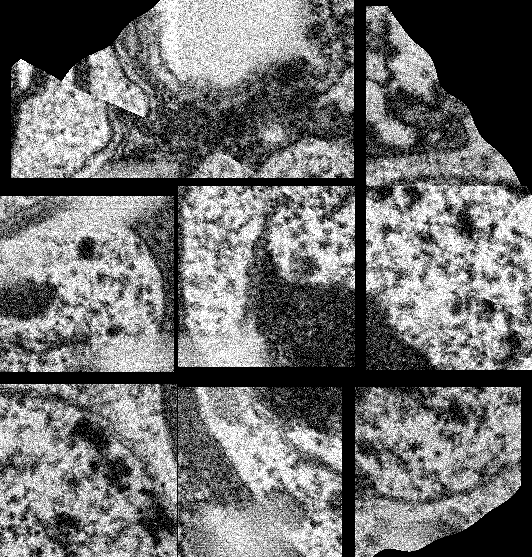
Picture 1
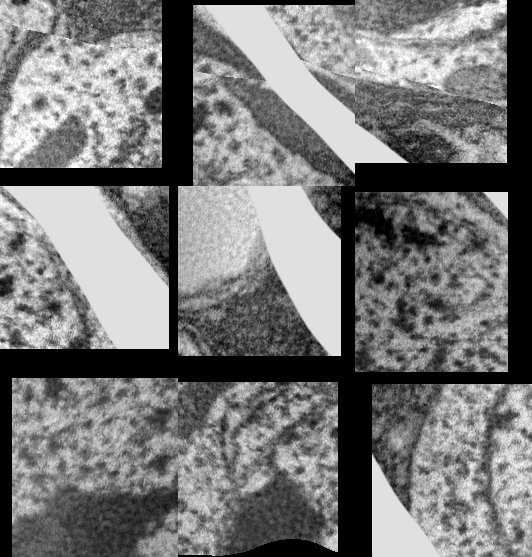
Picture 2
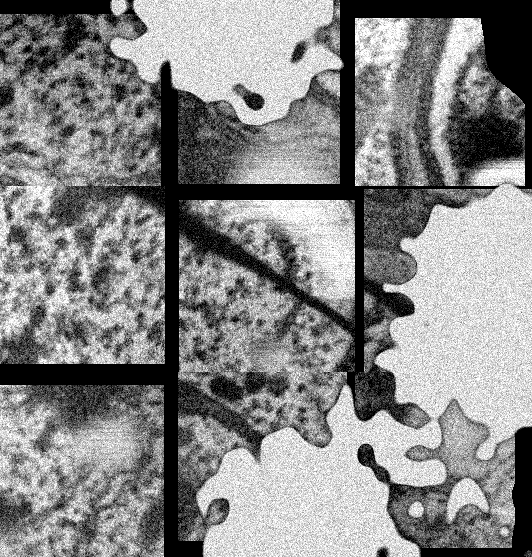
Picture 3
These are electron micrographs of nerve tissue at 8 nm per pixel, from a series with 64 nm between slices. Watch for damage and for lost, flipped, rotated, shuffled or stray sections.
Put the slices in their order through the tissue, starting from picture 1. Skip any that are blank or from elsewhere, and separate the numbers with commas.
1, 2, 3

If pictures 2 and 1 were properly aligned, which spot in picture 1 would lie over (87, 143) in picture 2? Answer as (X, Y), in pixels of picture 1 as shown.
(40, 315)

